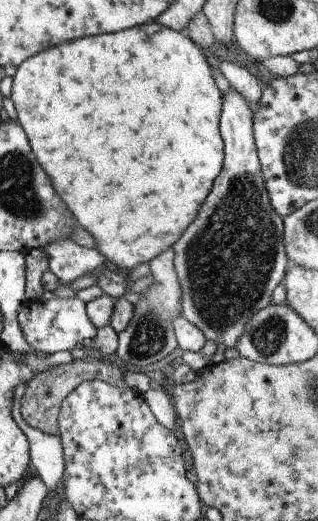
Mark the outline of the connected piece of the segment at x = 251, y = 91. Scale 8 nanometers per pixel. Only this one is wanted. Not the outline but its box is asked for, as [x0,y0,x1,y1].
[217,60,262,118]

